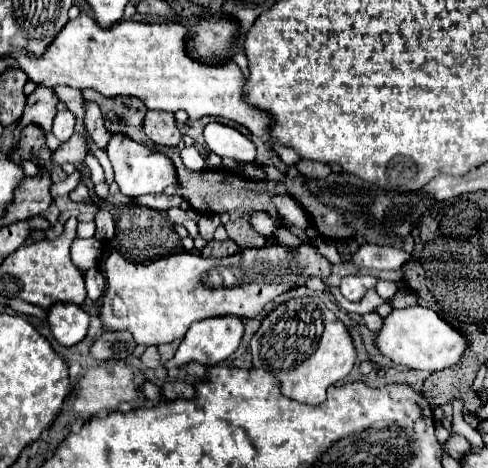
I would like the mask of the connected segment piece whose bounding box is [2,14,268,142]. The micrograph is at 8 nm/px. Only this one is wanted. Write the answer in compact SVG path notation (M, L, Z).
M80 14L78 18L66 22L64 30L60 30L60 34L54 38L52 46L44 50L44 54L30 54L26 50L26 52L12 52L2 58L14 58L18 62L18 68L24 70L24 74L28 74L28 78L36 84L70 86L78 90L92 88L104 96L118 96L118 94L136 96L152 110L166 110L166 112L186 110L190 118L220 116L246 126L252 134L268 142L266 138L268 118L264 118L266 114L260 114L260 110L254 110L242 100L240 92L244 86L244 76L236 66L236 62L232 58L220 64L204 64L200 60L194 60L186 52L186 40L188 40L188 30L184 24L144 24L144 22L122 20L110 28L100 28L90 16Z

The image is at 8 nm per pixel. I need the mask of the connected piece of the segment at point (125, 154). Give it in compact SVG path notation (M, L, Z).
M114 134L106 152L116 174L116 184L120 186L120 192L126 196L136 198L142 194L156 194L156 192L164 192L166 186L176 184L176 170L168 156L146 148L144 144L138 144L124 134Z

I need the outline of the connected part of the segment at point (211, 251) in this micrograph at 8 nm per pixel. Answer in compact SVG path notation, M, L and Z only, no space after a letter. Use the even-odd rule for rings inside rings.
M224 240L224 242L208 242L202 250L200 250L200 256L204 258L226 258L226 256L234 256L238 254L238 244L234 240Z

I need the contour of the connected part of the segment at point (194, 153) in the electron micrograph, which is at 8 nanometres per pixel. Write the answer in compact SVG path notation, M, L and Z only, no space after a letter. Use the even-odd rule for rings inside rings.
M186 146L180 154L182 154L182 160L184 160L184 164L186 164L188 168L192 168L192 170L204 170L204 168L206 168L204 158L202 158L202 154L198 152L196 146Z

